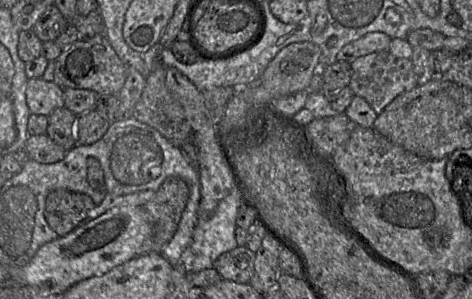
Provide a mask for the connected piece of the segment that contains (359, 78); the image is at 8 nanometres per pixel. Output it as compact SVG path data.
M389 51L373 52L355 59L350 64L352 75L348 87L356 96L364 98L378 115L398 95L418 85L411 59L396 57Z

